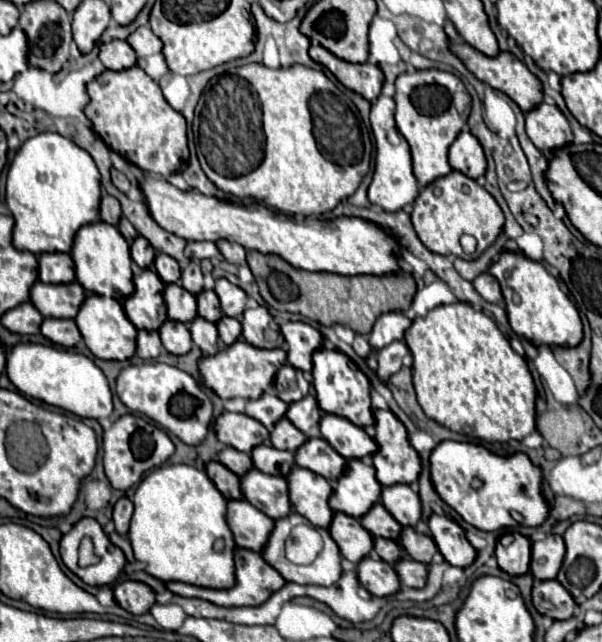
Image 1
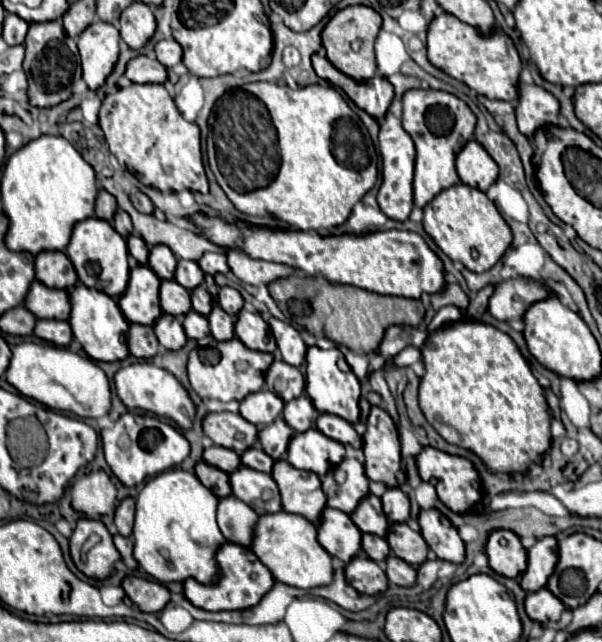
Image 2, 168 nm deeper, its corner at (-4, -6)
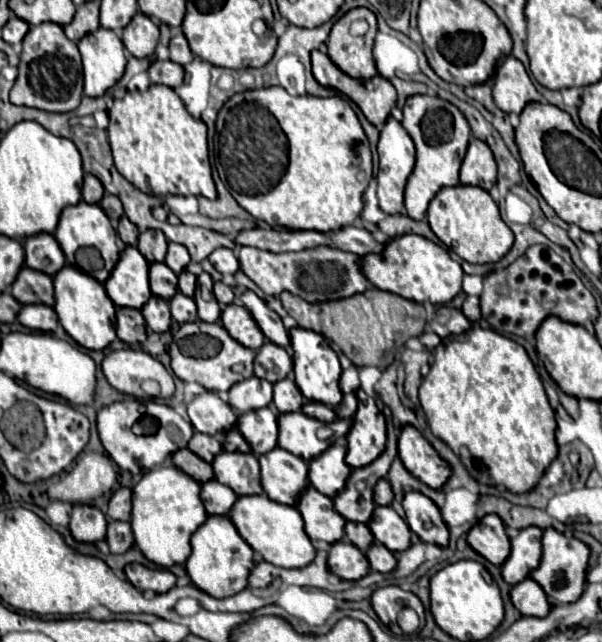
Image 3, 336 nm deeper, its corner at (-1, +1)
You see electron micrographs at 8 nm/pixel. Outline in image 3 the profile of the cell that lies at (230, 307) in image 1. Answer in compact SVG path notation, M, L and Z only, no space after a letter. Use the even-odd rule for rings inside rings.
M214 282L214 296L218 300L218 304L224 308L228 304L234 302L234 292L230 286L226 286L224 282Z

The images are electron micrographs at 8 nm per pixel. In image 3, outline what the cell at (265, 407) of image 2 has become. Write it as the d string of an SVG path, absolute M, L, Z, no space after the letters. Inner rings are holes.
M250 376L242 382L236 382L228 390L228 396L228 404L232 406L232 410L236 410L236 414L252 412L272 402L272 384L268 380Z

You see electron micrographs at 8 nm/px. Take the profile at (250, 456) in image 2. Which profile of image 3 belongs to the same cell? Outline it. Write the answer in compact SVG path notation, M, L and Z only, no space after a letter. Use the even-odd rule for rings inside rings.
M230 428L224 432L224 444L222 448L226 452L250 452L250 446L246 444L244 436L236 430L236 428Z

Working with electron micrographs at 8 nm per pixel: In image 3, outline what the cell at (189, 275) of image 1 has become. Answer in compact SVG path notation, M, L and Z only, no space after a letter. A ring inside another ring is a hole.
M170 242L168 244L168 254L166 254L166 260L164 260L176 274L180 274L188 262L190 262L190 254L188 250L182 246L182 244L176 244L176 242Z

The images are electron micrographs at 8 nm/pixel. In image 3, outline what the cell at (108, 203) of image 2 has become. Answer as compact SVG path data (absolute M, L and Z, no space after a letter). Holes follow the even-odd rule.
M86 174L84 184L82 184L82 200L86 200L88 204L98 204L98 200L102 200L102 196L104 196L102 182L96 176Z

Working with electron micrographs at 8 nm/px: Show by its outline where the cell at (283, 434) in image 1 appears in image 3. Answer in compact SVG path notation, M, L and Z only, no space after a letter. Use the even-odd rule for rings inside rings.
M260 408L248 414L240 414L236 428L250 444L256 456L270 452L278 442L278 416L270 408Z

